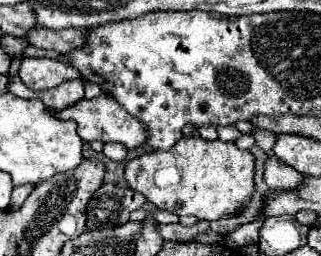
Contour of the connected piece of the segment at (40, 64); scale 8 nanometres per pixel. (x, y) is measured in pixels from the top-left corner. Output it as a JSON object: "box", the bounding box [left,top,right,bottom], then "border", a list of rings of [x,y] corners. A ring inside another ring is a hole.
{"box":[19,58,81,90],"border":[[[23,58],[19,76],[23,84],[31,90],[47,90],[67,80],[81,78],[79,70],[75,70],[73,66],[49,58]]]}

